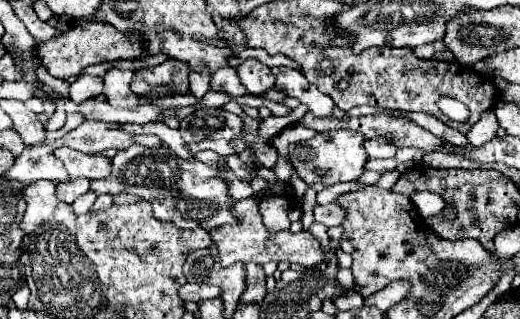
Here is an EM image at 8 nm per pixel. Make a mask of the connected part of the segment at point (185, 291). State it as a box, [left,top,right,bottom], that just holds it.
[179,284,221,302]

